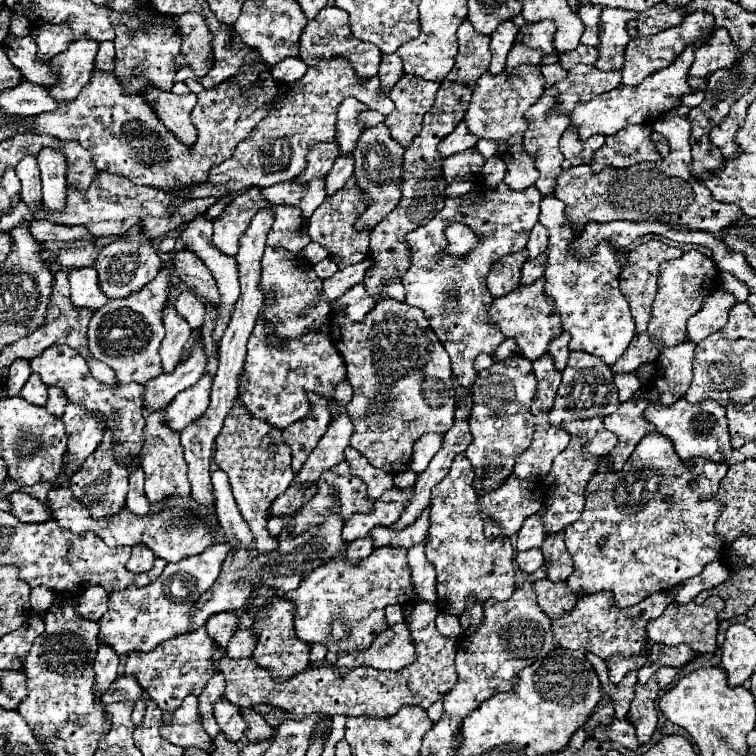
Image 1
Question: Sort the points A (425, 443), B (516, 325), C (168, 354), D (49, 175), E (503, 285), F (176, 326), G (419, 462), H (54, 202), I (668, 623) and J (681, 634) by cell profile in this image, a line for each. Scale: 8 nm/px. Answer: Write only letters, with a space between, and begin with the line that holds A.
A G
B
C F
D H
E
I J

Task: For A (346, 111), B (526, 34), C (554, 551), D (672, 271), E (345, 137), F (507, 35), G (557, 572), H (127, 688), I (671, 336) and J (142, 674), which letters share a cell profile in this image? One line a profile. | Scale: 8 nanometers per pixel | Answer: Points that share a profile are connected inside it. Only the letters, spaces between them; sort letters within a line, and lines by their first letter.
A E
B
C G
D I
F
H
J

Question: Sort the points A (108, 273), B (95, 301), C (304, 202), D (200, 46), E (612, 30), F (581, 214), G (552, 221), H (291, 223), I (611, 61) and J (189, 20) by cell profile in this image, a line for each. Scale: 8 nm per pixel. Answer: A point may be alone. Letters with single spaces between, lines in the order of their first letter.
A
B
C
D J
E I
F
G
H

